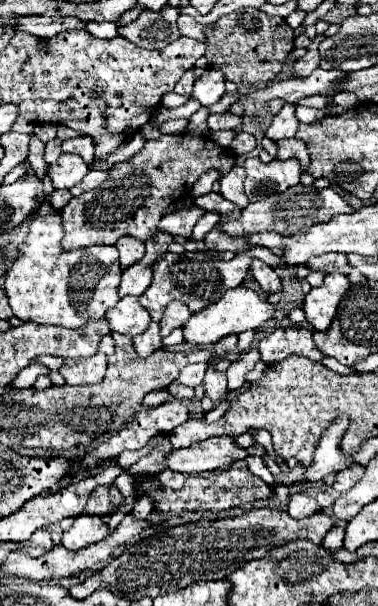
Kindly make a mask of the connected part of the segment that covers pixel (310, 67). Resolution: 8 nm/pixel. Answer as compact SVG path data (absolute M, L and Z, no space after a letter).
M318 34L318 36L312 40L305 56L295 61L293 73L297 78L308 77L313 70L319 66L321 57L318 52L318 47L324 38L326 38L324 34Z

